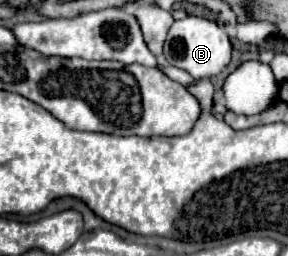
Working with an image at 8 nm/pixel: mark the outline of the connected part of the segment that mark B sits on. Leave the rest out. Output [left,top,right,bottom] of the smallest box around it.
[163,16,231,78]

